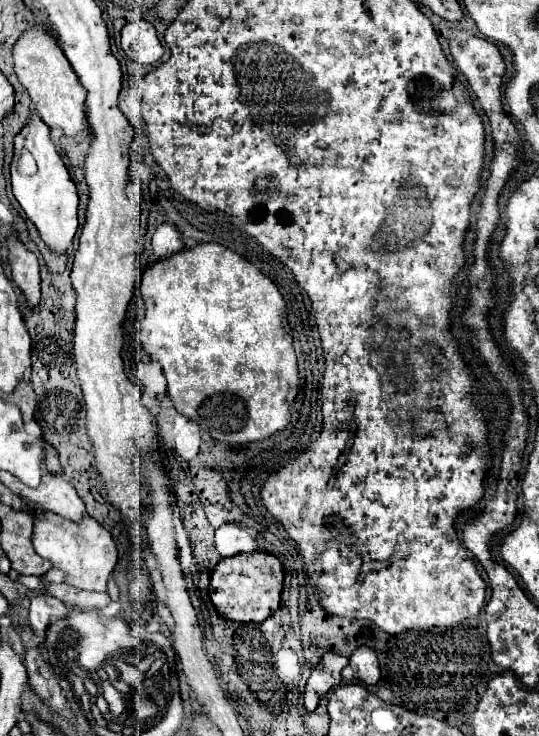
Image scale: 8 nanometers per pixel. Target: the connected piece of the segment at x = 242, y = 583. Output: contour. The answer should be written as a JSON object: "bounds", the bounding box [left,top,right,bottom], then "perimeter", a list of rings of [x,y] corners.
{"bounds":[210,552,284,622],"perimeter":[[[250,552],[240,556],[230,556],[218,562],[210,574],[210,600],[214,602],[222,618],[234,622],[262,622],[272,616],[280,606],[284,570],[276,556],[268,552]]]}

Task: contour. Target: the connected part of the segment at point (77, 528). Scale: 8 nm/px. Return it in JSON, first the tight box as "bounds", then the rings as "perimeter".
{"bounds":[32,512,116,592],"perimeter":[[[32,512],[34,534],[32,546],[38,556],[52,562],[54,568],[66,574],[66,584],[90,592],[106,592],[106,582],[116,566],[116,544],[112,534],[104,530],[92,516],[84,516],[80,522],[56,516],[54,512]]]}

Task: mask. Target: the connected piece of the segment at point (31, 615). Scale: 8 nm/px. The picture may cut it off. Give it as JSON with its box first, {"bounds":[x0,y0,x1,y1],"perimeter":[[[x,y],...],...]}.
{"bounds":[28,594,68,644],"perimeter":[[[36,594],[30,600],[30,608],[28,608],[28,628],[40,640],[40,644],[44,644],[48,626],[54,620],[60,620],[66,616],[68,616],[68,606],[62,604],[58,598],[50,594]]]}

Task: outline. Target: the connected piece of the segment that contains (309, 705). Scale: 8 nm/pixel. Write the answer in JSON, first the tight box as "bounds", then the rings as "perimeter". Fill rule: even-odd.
{"bounds":[304,652,348,712],"perimeter":[[[328,652],[320,660],[320,664],[314,668],[312,676],[308,678],[308,684],[306,684],[306,690],[304,690],[304,708],[306,708],[306,712],[314,712],[318,702],[332,688],[336,688],[340,684],[340,680],[342,680],[340,674],[342,674],[346,664],[348,664],[348,658],[332,654],[332,652]]]}

